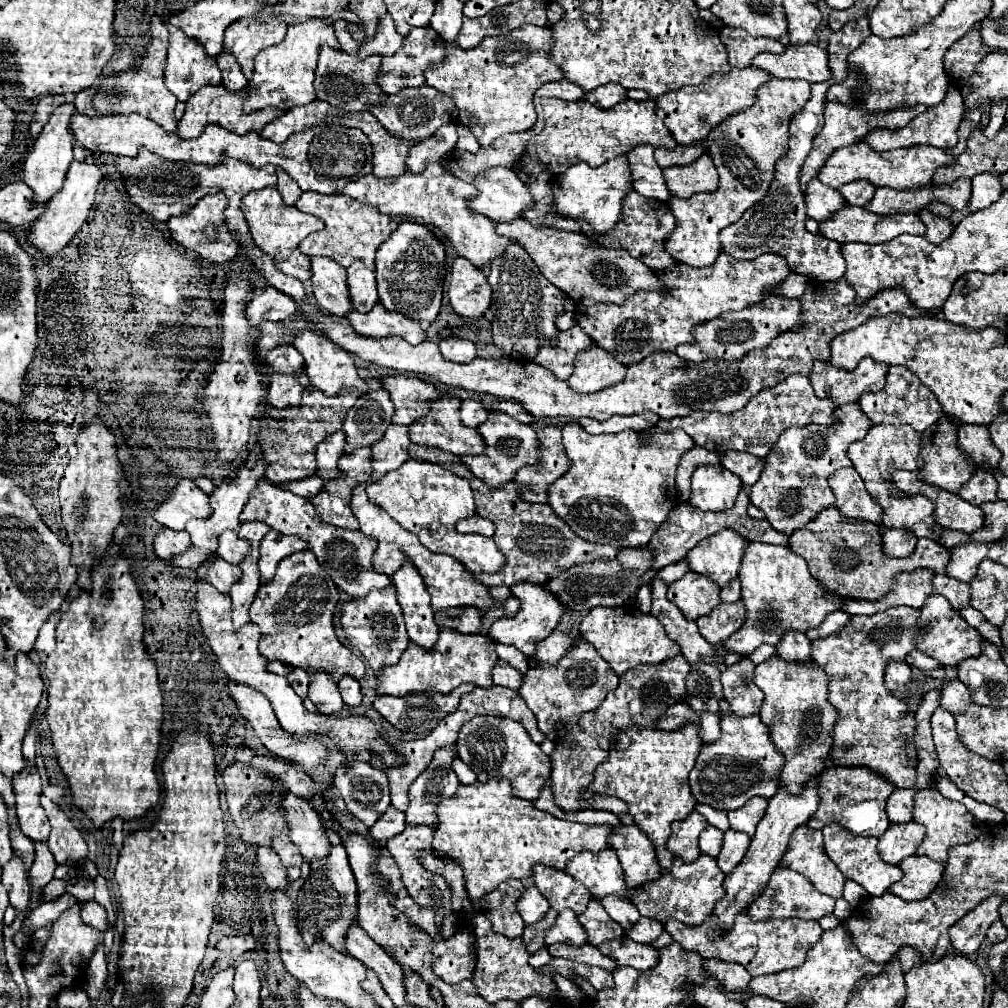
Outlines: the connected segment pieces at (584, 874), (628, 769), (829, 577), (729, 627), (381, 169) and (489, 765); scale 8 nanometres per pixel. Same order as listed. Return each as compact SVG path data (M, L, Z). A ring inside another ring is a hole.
M615 850L605 852L581 852L571 858L565 866L565 872L585 884L585 888L595 896L619 896L631 900L635 892L643 892L643 886L629 888L623 876L623 868Z
M687 724L677 732L627 728L625 732L619 732L609 760L595 770L595 780L591 788L585 790L587 796L603 794L625 800L629 804L629 814L635 818L635 824L653 840L659 864L667 870L673 862L673 854L665 848L671 834L671 822L683 820L683 816L689 816L695 806L687 776L695 766L699 748L701 738L695 724Z
M835 506L825 508L805 528L795 530L789 538L789 548L807 560L809 572L825 588L845 598L863 598L863 600L879 600L885 592L891 592L891 588L895 588L895 580L899 572L913 572L917 568L929 568L937 574L943 574L949 562L947 548L927 538L917 542L915 556L891 558L883 552L881 534L873 522L863 522L863 520L851 522Z
M741 602L735 604L719 604L711 614L697 620L699 632L713 646L727 640L733 632L741 628L745 622L745 606Z
M367 112L367 122L361 122L363 114L359 114L359 128L367 126L367 138L373 146L373 176L389 178L405 172L405 160L409 156L409 148L413 142L391 136L379 120Z
M475 716L467 724L463 724L463 728L459 732L459 740L457 740L457 750L459 750L459 758L477 774L479 782L487 782L493 778L507 778L507 780L511 780L513 794L519 798L525 798L525 800L537 800L541 794L541 788L545 786L545 782L551 776L549 756L541 750L539 744L535 744L527 736L527 730L515 720L495 718L495 716Z

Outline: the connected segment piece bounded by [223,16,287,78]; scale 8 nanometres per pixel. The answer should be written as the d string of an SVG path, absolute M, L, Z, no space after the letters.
M271 16L269 22L253 20L249 24L241 24L241 20L237 20L225 32L223 50L235 54L237 62L243 68L243 74L251 78L253 60L257 52L261 52L267 46L279 44L285 38L285 34L287 34L287 24L283 24L283 20L279 20L277 16Z

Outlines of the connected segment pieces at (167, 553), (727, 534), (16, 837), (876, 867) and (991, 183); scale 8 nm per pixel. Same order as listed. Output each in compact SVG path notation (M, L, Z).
M165 528L155 538L155 554L163 560L171 560L173 556L183 554L191 546L191 538L187 532L175 532Z
M725 528L723 532L701 540L683 560L689 564L689 570L711 578L723 588L739 576L739 564L747 544L747 538L739 536L731 528Z
M7 810L7 812L9 812L9 826L11 826L11 844L13 844L13 850L15 850L15 854L19 854L25 860L27 866L31 866L31 862L35 858L35 846L33 846L33 842L27 836L23 836L23 832L19 832L13 810Z
M827 824L827 828L823 828L821 832L823 832L827 856L837 864L837 868L843 872L847 880L861 884L871 896L881 896L891 888L891 884L903 878L903 870L899 870L899 866L891 866L881 860L877 852L877 838L855 836L847 832L847 828L839 828L839 824Z
M983 172L983 174L977 174L973 180L973 190L971 190L971 198L969 198L969 212L975 212L975 210L983 210L987 208L989 204L993 204L995 200L999 200L1003 188L1001 188L1001 182L999 182L999 176L995 174L989 174L989 172Z

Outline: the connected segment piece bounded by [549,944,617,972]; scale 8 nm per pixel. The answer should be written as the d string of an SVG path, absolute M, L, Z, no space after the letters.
M555 944L549 948L549 954L551 956L561 956L561 958L569 958L569 960L575 960L575 962L583 962L583 964L591 964L591 966L599 966L599 968L605 968L607 972L615 972L617 964L615 960L611 960L609 956L603 956L599 952L597 946L591 946L591 944L585 944L585 946L567 946L567 944Z

